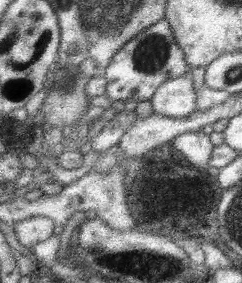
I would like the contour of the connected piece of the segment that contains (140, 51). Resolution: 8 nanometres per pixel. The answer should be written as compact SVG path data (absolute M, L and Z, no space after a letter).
M165 18L157 25L139 33L135 39L129 41L129 44L121 49L120 53L117 53L105 73L110 82L110 91L106 101L119 99L125 102L128 99L134 99L137 103L148 99L152 101L165 83L172 81L175 77L181 77L193 69L194 67L188 62L185 50L177 41L172 22Z

